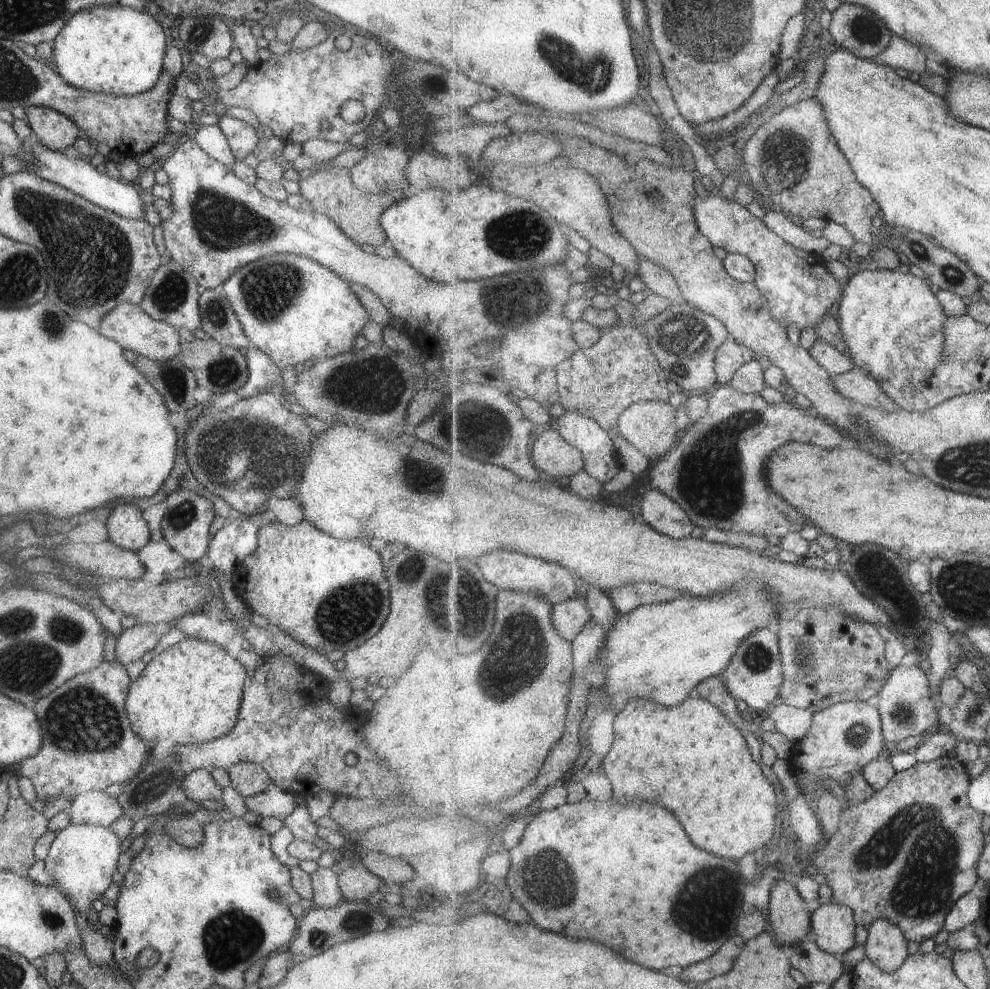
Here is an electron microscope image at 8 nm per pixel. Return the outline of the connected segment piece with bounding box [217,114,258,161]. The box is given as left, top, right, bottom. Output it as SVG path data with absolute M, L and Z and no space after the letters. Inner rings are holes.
M224 114L221 115L217 125L226 136L229 148L237 161L243 160L247 154L252 152L258 139L251 125Z

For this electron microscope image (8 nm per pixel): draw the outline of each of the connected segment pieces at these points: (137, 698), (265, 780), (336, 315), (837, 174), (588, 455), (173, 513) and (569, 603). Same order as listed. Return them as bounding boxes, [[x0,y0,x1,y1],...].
[[124,639,247,748],[226,762,270,798],[219,253,369,371],[743,97,882,244],[553,412,623,483],[160,489,213,564],[552,597,593,643]]

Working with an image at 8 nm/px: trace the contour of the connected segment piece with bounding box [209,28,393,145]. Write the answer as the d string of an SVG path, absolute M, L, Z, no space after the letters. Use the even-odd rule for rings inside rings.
M335 28L335 30L331 30L331 32L329 32L329 34L319 44L307 47L306 49L290 48L287 52L280 55L273 53L267 60L259 61L257 64L249 66L248 71L245 73L245 76L243 76L243 80L240 80L231 90L209 90L209 103L211 107L216 109L227 109L231 106L249 109L253 112L253 114L255 114L259 124L264 124L267 128L270 128L272 134L277 138L280 138L283 142L285 142L285 144L293 143L300 145L307 139L323 139L345 144L345 142L349 140L353 134L365 130L365 128L369 126L369 122L374 120L375 114L380 112L382 106L381 102L383 102L384 96L387 96L387 93L389 92L389 85L386 86L386 77L389 77L391 72L393 72L393 58L391 58L391 54L389 54L389 52L387 52L387 50L385 50L379 42L377 42L375 37L367 36L367 34L362 34L361 32L357 34L357 29L349 28L349 30L347 30L347 28ZM341 34L345 34L345 36L348 36L349 40L351 40L351 44L349 44L349 48L347 48L345 52L341 52L341 50L337 50L337 48L335 48L335 38L337 38L337 36L341 36ZM345 100L359 100L359 102L363 105L363 108L365 108L365 116L363 116L361 120L354 123L343 122L343 120L339 118L338 112L341 103L345 102ZM321 120L327 120L329 124L328 129L321 129L319 125Z

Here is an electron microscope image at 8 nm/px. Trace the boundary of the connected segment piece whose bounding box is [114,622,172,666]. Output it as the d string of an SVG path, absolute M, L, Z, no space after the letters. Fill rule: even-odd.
M169 623L139 624L122 629L116 637L114 658L125 666L129 662L139 660L145 652L151 650L158 638L166 633L172 625Z

